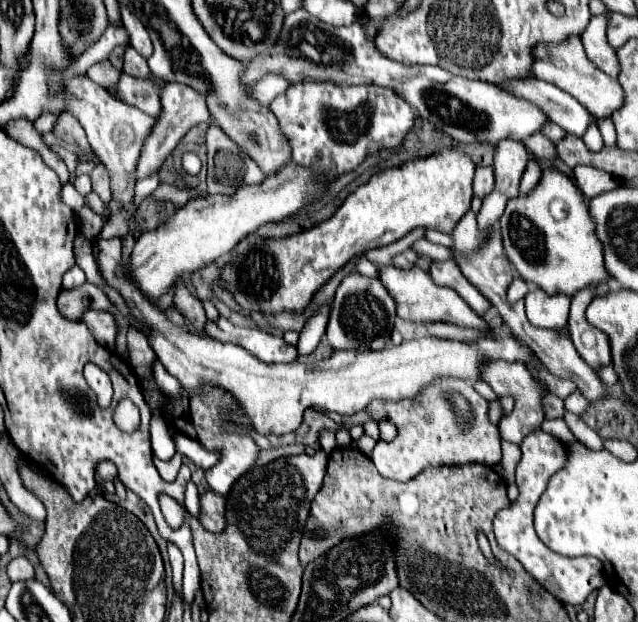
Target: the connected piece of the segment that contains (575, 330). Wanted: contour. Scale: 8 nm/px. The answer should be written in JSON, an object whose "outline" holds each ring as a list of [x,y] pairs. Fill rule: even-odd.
{"outline":[[[579,291],[571,301],[571,317],[569,317],[569,337],[583,357],[583,361],[599,371],[605,365],[613,363],[611,357],[611,341],[597,327],[589,325],[585,319],[585,307],[591,303],[593,291]]]}

